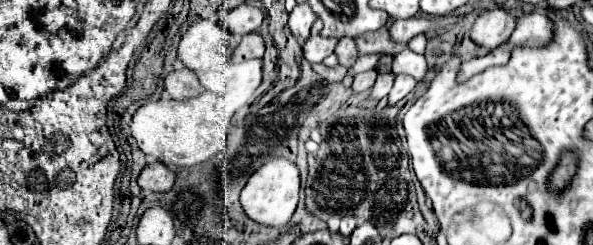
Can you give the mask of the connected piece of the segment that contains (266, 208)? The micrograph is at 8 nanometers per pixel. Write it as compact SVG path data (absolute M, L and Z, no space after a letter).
M271 158L249 176L245 188L241 190L241 206L251 220L265 226L281 228L291 220L297 208L299 182L299 168L293 162L289 162L287 158Z

